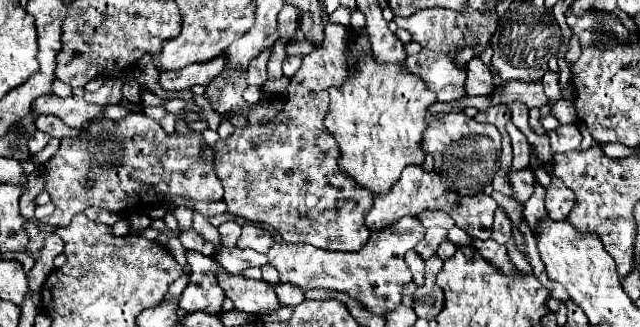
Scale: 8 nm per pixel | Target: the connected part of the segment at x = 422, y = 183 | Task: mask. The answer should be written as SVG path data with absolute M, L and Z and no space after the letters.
M406 167L398 179L398 183L392 187L392 191L388 195L374 195L374 207L368 211L366 215L366 227L370 231L378 231L382 227L388 227L390 223L396 223L398 219L406 217L406 215L420 215L422 211L430 209L430 211L444 211L448 213L454 223L464 229L470 237L474 239L490 239L490 231L492 231L492 219L494 219L494 211L496 211L496 201L486 195L486 193L478 193L474 197L462 197L454 191L450 191L440 179L438 175L432 171L424 171L422 167Z

